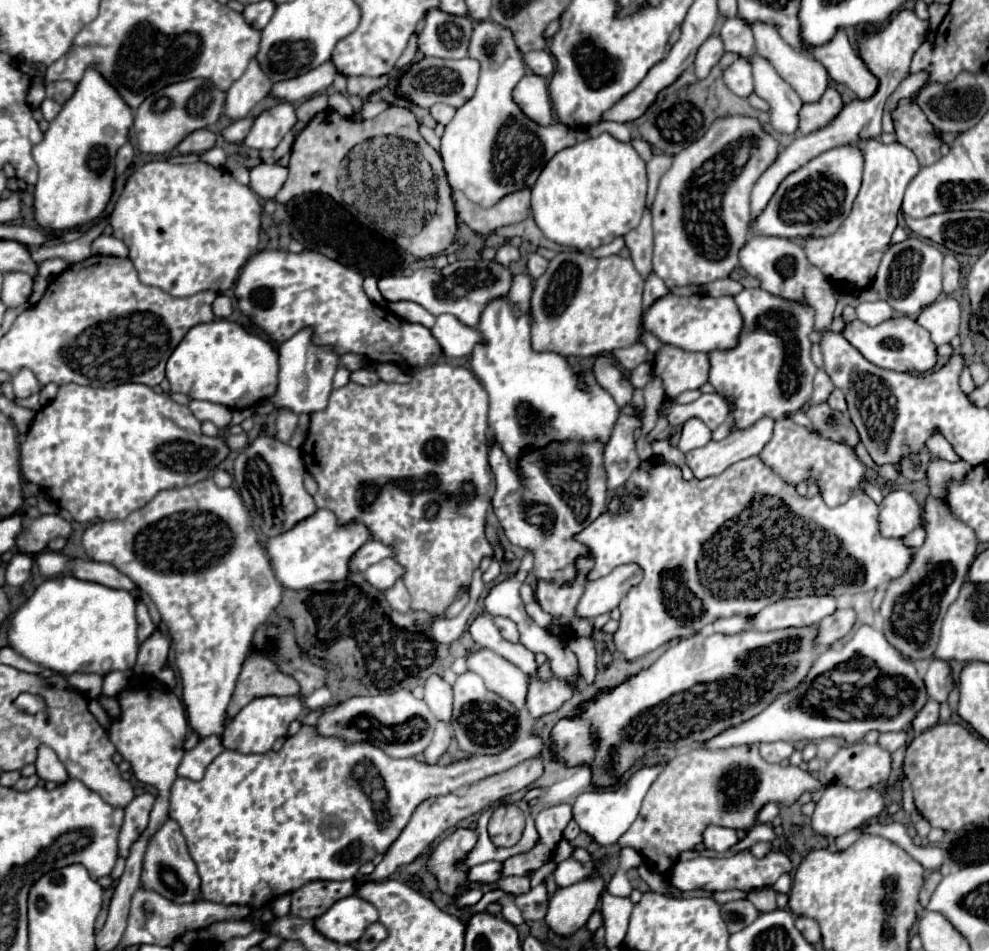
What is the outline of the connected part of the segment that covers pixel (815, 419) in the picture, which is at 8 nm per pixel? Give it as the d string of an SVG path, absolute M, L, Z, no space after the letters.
M826 402L810 404L810 408L806 410L806 416L810 418L812 428L820 432L822 436L828 436L830 440L836 440L836 442L846 442L850 446L856 446L858 436L856 436L856 428L852 420L842 418L842 412L832 410Z

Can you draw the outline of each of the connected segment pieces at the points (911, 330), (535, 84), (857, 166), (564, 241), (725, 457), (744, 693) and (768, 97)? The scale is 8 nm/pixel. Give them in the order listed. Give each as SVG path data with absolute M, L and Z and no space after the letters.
M908 316L900 318L888 318L878 326L868 326L860 320L852 320L846 324L842 330L842 336L872 364L886 368L886 370L896 370L896 372L906 372L906 370L916 370L916 372L926 372L934 368L936 364L936 346L932 344L928 332L916 324L916 320Z
M526 74L514 88L514 100L522 112L540 126L552 122L552 104L548 96L548 86L542 76Z
M838 146L822 152L782 180L768 206L750 222L750 234L800 240L832 236L852 212L862 186L862 170L864 158L858 146Z
M606 132L560 150L544 166L532 188L532 216L542 234L560 246L576 248L580 252L590 252L636 228L640 224L644 206L646 206L646 162L636 154L636 150L630 144L618 142Z
M760 420L752 428L736 430L720 442L710 442L702 448L690 450L686 454L686 464L694 472L694 478L704 480L722 474L734 462L756 456L764 444L772 438L774 420Z
M806 626L806 628L784 628L784 630L774 630L774 632L758 632L758 630L744 630L738 634L712 634L712 636L702 636L702 634L694 634L690 638L680 640L678 644L670 646L650 668L640 670L638 674L628 676L624 682L620 682L614 688L606 688L600 690L596 698L586 700L578 706L578 714L572 716L564 716L558 720L558 724L552 728L552 756L556 762L564 762L568 768L570 766L590 766L592 768L592 786L596 788L612 788L620 782L622 774L628 772L642 754L652 754L658 748L682 748L688 746L692 742L706 742L718 734L722 734L728 728L734 728L754 716L758 716L768 704L772 704L780 694L790 692L794 688L800 686L800 682L806 678L808 670L812 668L812 664L816 662L816 646L814 646L814 638L818 636L818 628L816 626Z
M754 54L750 58L754 72L754 88L756 94L770 104L772 126L778 132L792 134L798 130L798 110L802 106L800 96L796 96L794 88L780 78L780 74L772 68L768 60Z

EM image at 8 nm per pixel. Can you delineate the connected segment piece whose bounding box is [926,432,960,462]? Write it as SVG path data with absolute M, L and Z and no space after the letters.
M938 432L930 436L926 448L930 452L930 460L946 460L946 462L958 462L960 460L956 456L956 452L952 450L952 446L948 444L948 440L944 440L944 436L940 436Z

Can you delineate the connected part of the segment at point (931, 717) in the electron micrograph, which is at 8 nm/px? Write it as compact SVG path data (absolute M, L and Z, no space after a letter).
M928 700L922 710L916 714L916 718L912 720L910 728L914 730L914 734L920 734L924 730L928 730L930 726L934 726L938 722L938 702L936 700Z

